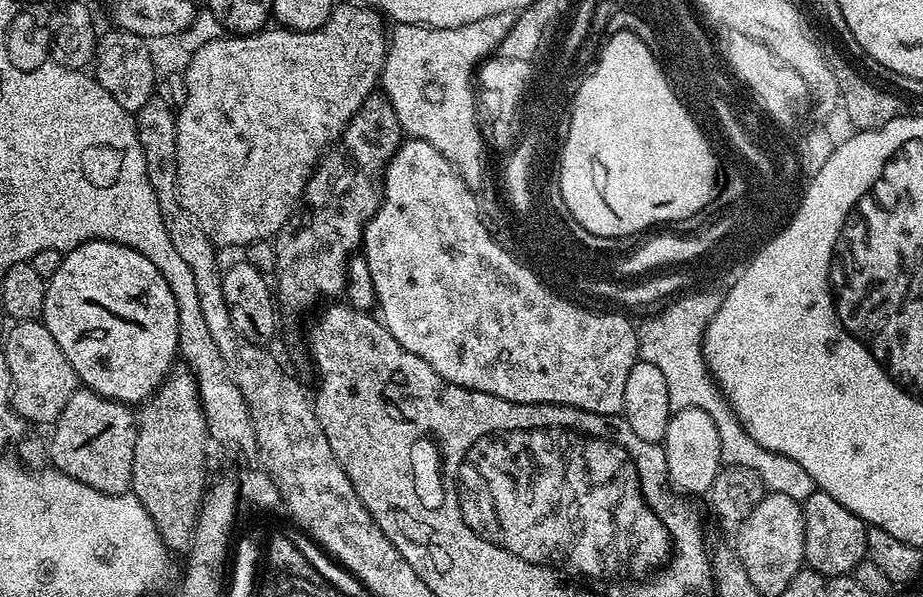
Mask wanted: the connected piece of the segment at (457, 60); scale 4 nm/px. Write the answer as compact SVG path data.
M515 12L490 14L490 18L482 18L457 28L396 24L390 32L388 53L378 84L394 114L398 114L403 135L413 140L430 142L430 146L445 156L470 186L479 185L486 176L486 140L472 127L469 118L471 66L495 53L508 31L514 27L517 17Z

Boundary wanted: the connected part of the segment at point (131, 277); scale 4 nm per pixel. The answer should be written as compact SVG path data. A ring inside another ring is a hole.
M91 240L64 253L58 274L46 284L42 323L54 334L54 342L74 366L76 379L83 387L129 406L147 400L178 360L178 302L170 294L166 278L158 274L158 266L150 258L142 258L138 250L118 242Z

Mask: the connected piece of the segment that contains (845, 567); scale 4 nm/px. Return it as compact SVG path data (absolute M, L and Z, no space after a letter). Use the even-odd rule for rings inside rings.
M819 490L809 494L803 501L804 509L804 563L826 578L847 576L855 573L856 568L868 554L869 525L859 520L842 502L834 502L830 494Z

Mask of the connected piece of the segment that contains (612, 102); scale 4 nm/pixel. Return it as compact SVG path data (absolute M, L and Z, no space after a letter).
M621 36L615 44L609 45L597 77L588 81L586 90L582 90L580 100L575 102L577 107L575 121L572 125L572 141L566 144L564 151L564 174L561 176L564 185L561 186L562 201L574 218L578 220L592 234L602 236L628 237L635 231L642 231L648 220L669 220L675 216L688 216L688 212L696 212L700 209L700 204L708 200L708 192L712 192L712 156L704 140L700 140L700 132L692 128L692 120L689 116L684 116L684 108L676 104L674 93L668 92L668 84L664 84L664 76L660 76L660 68L652 64L650 52L644 52L643 46L636 44L635 40L628 36Z

